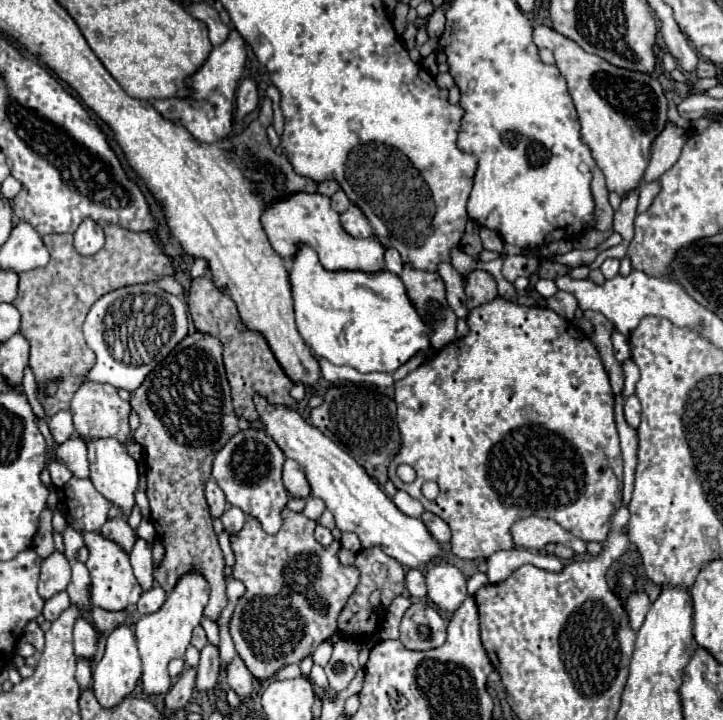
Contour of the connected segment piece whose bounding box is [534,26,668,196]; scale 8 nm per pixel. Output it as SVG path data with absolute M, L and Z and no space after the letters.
M550 26L534 28L534 44L554 52L556 66L568 82L568 92L578 112L582 142L590 148L596 166L604 172L608 190L624 196L628 190L638 188L650 158L650 144L668 120L666 96L660 82L650 74L616 68L600 56L584 52L574 40Z

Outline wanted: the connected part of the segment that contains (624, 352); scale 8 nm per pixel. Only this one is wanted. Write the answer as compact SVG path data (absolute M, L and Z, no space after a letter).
M614 332L612 334L612 342L614 342L614 354L616 354L616 360L620 364L624 364L626 360L630 360L630 346L628 346L628 338L620 332Z

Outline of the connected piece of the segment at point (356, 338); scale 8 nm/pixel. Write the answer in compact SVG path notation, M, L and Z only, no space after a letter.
M298 244L298 250L292 258L292 268L290 268L290 286L292 286L298 332L302 334L304 342L310 346L310 350L318 358L326 358L338 366L356 368L362 374L368 374L368 372L394 374L412 356L426 352L430 348L432 328L418 316L416 306L412 306L412 300L408 298L400 276L392 274L390 270L330 272L320 264L318 254L310 246Z

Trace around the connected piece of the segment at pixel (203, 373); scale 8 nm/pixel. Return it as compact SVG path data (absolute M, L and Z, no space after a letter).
M206 332L188 334L146 376L140 388L130 392L130 404L140 416L134 438L144 448L148 466L150 520L166 550L162 562L154 568L154 580L164 592L170 592L182 574L198 570L210 584L210 602L204 614L216 620L228 600L224 558L212 528L204 484L210 478L214 456L240 430L222 362L222 342Z

